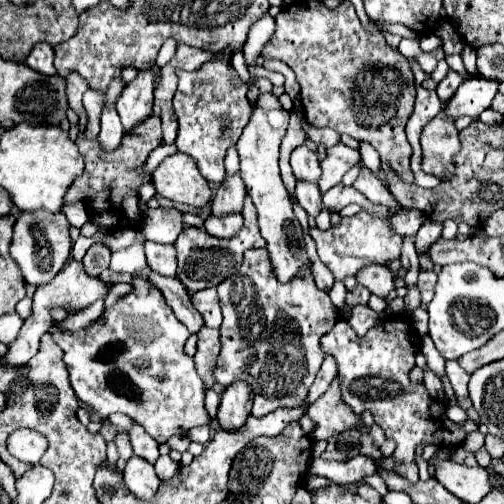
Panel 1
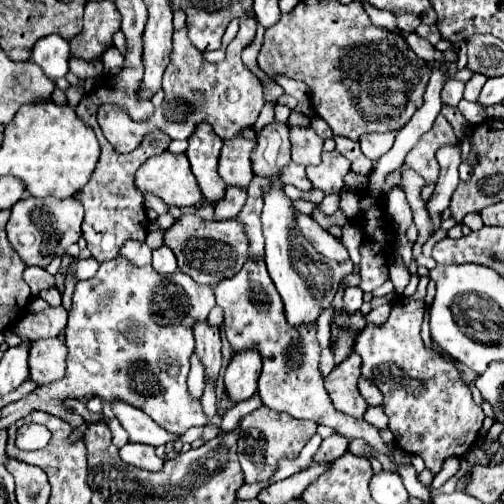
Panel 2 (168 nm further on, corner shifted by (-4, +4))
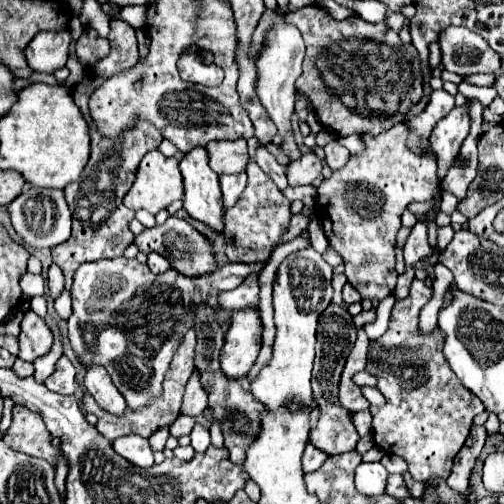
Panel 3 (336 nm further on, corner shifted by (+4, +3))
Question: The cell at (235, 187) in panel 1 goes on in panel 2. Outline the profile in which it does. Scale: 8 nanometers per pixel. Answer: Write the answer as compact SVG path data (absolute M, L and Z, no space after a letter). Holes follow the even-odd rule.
M244 138L224 140L218 174L228 186L248 188L248 184L252 182L254 174L252 174L252 164L250 164L250 152L254 144L256 140L244 140Z

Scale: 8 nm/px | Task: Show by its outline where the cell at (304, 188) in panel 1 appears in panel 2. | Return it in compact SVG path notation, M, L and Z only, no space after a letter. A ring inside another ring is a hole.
M290 162L290 164L284 168L282 178L284 178L284 180L282 180L284 184L292 184L292 186L296 186L296 188L302 190L302 192L312 192L312 184L310 184L310 180L308 180L308 176L306 176L304 166L298 166L298 164Z

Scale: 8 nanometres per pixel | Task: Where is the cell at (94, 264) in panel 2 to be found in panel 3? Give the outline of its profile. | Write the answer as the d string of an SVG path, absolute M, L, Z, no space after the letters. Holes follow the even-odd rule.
M62 291L62 295L54 301L54 309L58 313L58 317L62 321L68 321L70 313L72 313L72 307L70 307L70 293L68 291Z

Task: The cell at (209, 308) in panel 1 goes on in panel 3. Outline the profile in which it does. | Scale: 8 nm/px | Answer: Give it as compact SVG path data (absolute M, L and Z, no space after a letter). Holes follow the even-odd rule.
M194 331L184 333L182 343L180 343L180 347L176 349L174 359L172 359L172 363L170 363L170 369L168 369L168 373L164 375L162 395L156 397L156 401L148 401L148 405L144 405L144 409L136 409L136 411L134 411L134 409L126 409L126 411L122 413L122 417L114 417L112 413L100 409L90 393L84 393L84 397L82 397L80 403L82 403L82 407L84 407L86 413L98 415L98 425L96 425L96 429L98 429L106 439L114 441L116 437L128 435L128 433L140 433L142 437L150 437L150 435L152 435L154 431L158 431L160 427L172 425L172 423L178 419L178 415L180 415L180 405L182 405L184 387L186 387L186 383L188 383L188 377L190 377L192 371L194 371L194 347L196 347L196 335L194 335Z

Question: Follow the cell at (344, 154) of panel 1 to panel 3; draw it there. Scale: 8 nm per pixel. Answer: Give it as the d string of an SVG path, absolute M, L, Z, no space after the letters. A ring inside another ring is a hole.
M306 153L300 157L300 161L292 161L286 169L288 185L298 187L298 185L310 185L320 177L322 163L314 153Z

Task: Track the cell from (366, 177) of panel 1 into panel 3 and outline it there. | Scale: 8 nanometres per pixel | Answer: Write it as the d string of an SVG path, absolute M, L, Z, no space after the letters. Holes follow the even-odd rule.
M330 141L324 147L324 153L326 153L326 163L328 163L330 169L340 169L348 161L348 149L344 149L342 145L338 145L336 141Z

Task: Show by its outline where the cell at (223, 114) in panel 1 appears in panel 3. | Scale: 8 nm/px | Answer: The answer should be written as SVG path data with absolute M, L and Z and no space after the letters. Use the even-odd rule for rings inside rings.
M196 147L180 161L184 177L184 209L196 221L206 223L216 233L224 231L224 207L218 175L208 165L204 147Z

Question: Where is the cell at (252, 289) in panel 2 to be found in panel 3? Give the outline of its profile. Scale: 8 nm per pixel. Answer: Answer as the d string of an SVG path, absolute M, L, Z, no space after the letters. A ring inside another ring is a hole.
M250 275L236 289L222 291L218 303L224 309L230 309L230 311L240 311L240 309L246 309L246 307L256 307L258 305L258 277Z

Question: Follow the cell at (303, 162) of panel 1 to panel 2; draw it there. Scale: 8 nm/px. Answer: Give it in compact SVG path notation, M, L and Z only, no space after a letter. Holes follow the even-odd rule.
M290 126L290 142L292 142L292 160L302 166L320 164L322 154L322 138L304 126Z

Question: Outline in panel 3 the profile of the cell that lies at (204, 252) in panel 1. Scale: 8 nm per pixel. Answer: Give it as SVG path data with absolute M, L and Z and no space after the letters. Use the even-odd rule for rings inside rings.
M168 217L166 223L156 225L154 229L144 229L142 233L138 233L134 237L134 245L142 251L142 253L160 253L162 257L166 257L170 261L170 265L186 275L186 277L202 277L202 275L210 275L216 267L216 257L212 253L212 245L206 241L204 235L200 235L190 223L186 223L184 219L178 217Z

